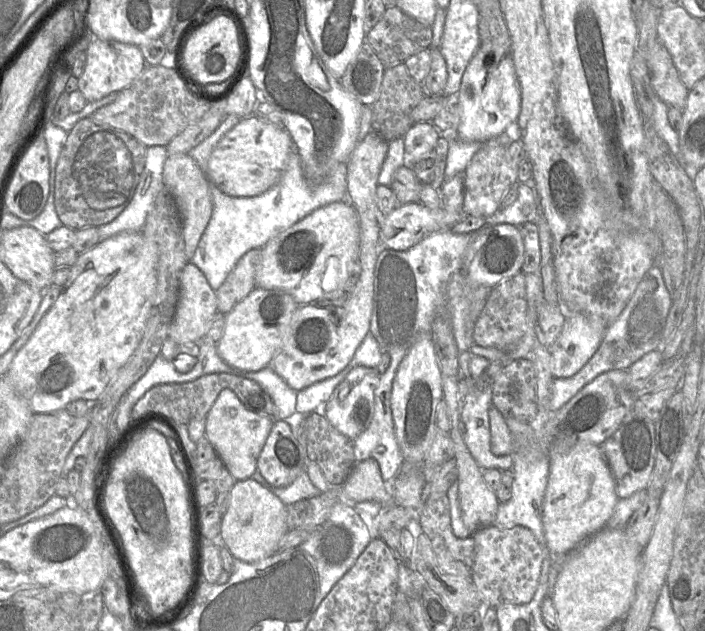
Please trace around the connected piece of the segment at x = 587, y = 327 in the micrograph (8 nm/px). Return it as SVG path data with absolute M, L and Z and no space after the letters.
M561 301L559 305L565 323L557 341L548 348L551 353L551 373L554 378L569 378L579 372L598 350L607 326L598 316L571 311Z

